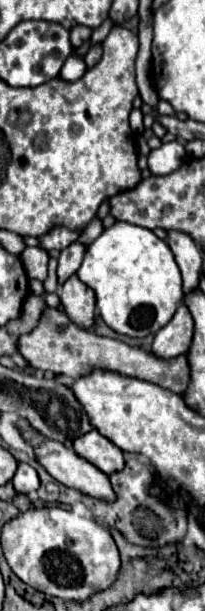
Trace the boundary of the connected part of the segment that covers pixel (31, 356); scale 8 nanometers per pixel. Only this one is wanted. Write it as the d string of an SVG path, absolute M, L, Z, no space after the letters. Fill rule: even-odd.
M51 307L45 309L39 325L29 335L19 337L19 353L33 367L51 371L57 375L67 375L71 379L79 379L95 369L103 369L103 371L151 381L151 383L155 383L163 389L169 389L173 393L179 393L179 395L185 393L187 383L189 383L189 363L187 363L185 355L171 359L171 361L159 359L153 353L143 351L141 347L129 347L123 341L101 337L101 335L95 335L93 331L79 329L77 325L73 325L69 321L65 311L51 309ZM159 361L161 361L161 367L159 367Z

